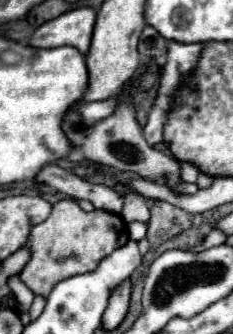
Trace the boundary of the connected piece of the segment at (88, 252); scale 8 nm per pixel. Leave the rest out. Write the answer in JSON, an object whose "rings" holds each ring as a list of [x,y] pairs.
{"rings":[[[75,199],[57,201],[51,209],[51,215],[43,223],[31,225],[31,235],[29,235],[29,241],[25,243],[25,249],[29,249],[31,259],[21,269],[19,279],[33,291],[33,295],[47,297],[55,285],[53,281],[63,279],[59,275],[59,269],[57,269],[57,277],[49,275],[49,261],[59,263],[69,257],[75,257],[79,261],[79,273],[93,271],[103,257],[111,255],[115,249],[123,247],[127,241],[129,241],[127,223],[123,223],[119,215],[109,213],[109,211],[99,211],[99,209],[87,213],[79,207]]]}

